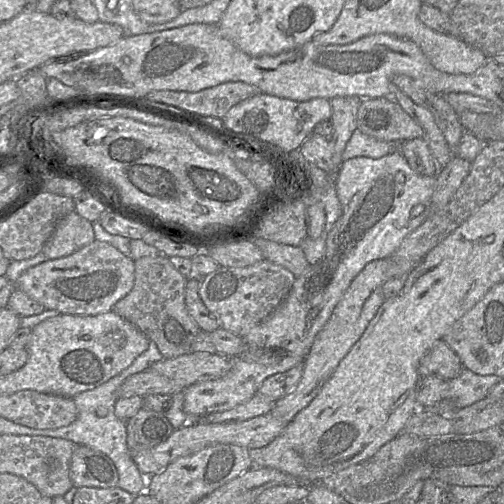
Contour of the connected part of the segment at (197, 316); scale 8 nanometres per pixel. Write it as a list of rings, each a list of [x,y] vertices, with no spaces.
[[[187,278],[185,288],[185,304],[189,315],[199,326],[200,331],[212,332],[220,327],[220,321],[203,303],[199,295],[200,278]]]

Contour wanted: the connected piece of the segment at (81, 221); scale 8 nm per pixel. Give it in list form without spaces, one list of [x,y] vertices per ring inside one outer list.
[[[73,211],[57,223],[42,253],[48,260],[54,260],[71,255],[94,240],[92,223]]]

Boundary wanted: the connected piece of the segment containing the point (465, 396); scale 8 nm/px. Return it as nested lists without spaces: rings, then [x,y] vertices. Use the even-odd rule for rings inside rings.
[[[467,368],[454,378],[448,380],[446,401],[449,401],[454,409],[459,409],[484,399],[490,388],[500,381],[498,375],[481,375]]]

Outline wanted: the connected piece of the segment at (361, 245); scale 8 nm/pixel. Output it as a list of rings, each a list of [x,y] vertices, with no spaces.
[[[396,149],[377,159],[360,156],[343,161],[335,175],[342,214],[327,234],[324,255],[296,277],[289,294],[281,304],[264,321],[243,336],[245,349],[242,353],[231,357],[231,369],[227,374],[215,380],[192,384],[182,391],[183,408],[189,421],[202,420],[211,413],[227,411],[243,404],[257,393],[266,378],[303,365],[316,335],[326,325],[354,278],[368,263],[389,257],[403,239],[429,216],[432,211],[431,199],[435,182],[435,176],[415,172]]]

